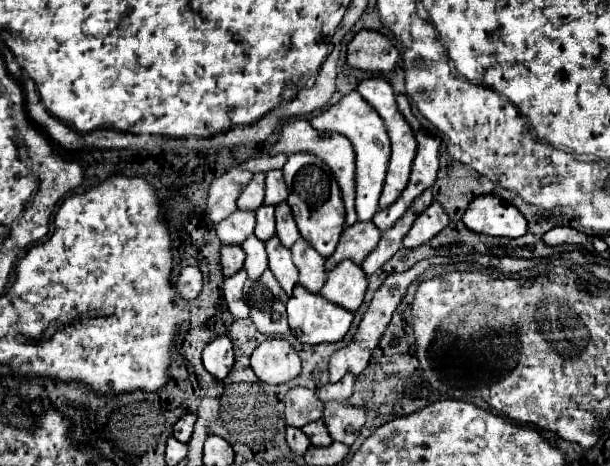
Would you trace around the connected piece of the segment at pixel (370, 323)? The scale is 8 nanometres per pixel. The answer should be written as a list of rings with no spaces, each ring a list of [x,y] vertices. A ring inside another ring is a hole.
[[[428,260],[416,264],[414,268],[410,268],[410,270],[406,270],[406,272],[390,274],[390,276],[384,280],[384,284],[376,290],[376,294],[374,294],[374,298],[372,298],[372,302],[370,302],[366,314],[362,316],[362,322],[360,322],[360,326],[358,326],[358,332],[354,334],[354,340],[352,340],[346,348],[338,350],[338,352],[330,358],[330,366],[328,366],[328,370],[330,370],[330,382],[338,382],[338,380],[340,380],[344,374],[348,374],[348,372],[354,374],[354,376],[358,376],[358,374],[362,374],[362,372],[366,370],[366,366],[368,366],[368,362],[370,362],[370,356],[372,356],[372,350],[378,346],[378,342],[380,342],[380,338],[382,338],[382,334],[384,334],[384,330],[386,330],[386,326],[388,326],[388,322],[390,322],[390,318],[392,318],[392,312],[394,312],[394,310],[398,308],[398,304],[402,302],[402,298],[404,298],[408,286],[426,270],[426,262],[428,262]]]

